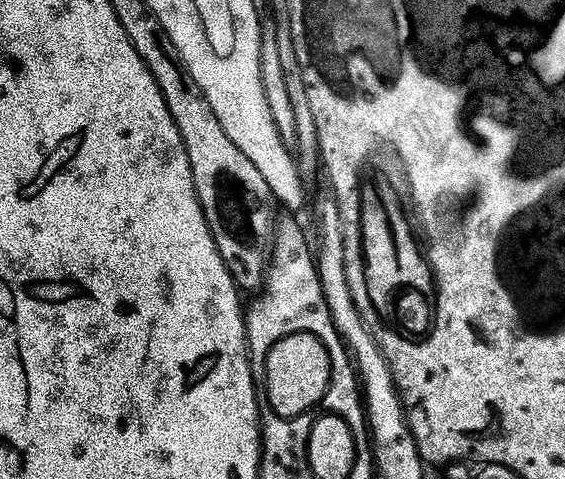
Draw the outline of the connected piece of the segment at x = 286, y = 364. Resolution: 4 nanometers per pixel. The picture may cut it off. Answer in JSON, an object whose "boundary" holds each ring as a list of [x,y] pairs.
{"boundary":[[[298,332],[297,335],[286,336],[285,339],[278,340],[270,350],[267,364],[265,364],[263,389],[267,395],[266,401],[276,407],[279,413],[291,415],[304,409],[306,405],[321,402],[325,399],[329,384],[329,358],[325,357],[326,348],[316,336],[308,332]]]}

